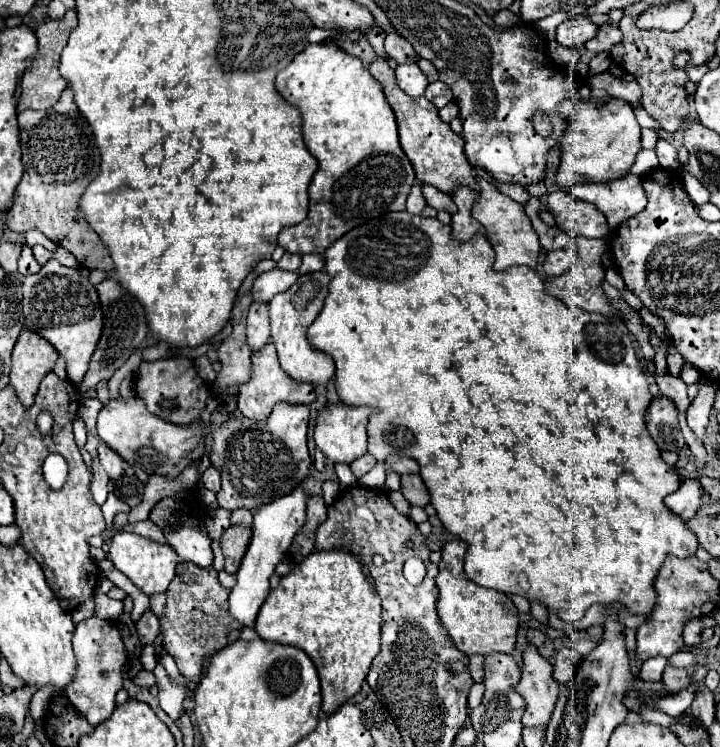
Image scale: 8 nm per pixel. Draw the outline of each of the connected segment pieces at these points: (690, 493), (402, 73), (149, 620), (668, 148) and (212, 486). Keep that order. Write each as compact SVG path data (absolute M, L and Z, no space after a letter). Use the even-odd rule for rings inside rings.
M689 478L689 480L683 480L683 484L673 494L665 496L665 506L675 516L681 516L687 522L695 516L697 508L701 506L701 494L703 494L701 484L693 478Z
M399 64L395 68L395 76L397 76L397 84L399 88L409 94L411 98L417 98L417 96L423 96L425 88L427 88L427 78L425 74L419 70L417 64Z
M151 610L145 612L137 622L137 632L141 644L153 644L155 636L159 634L159 618Z
M659 138L655 152L657 152L657 158L659 158L661 168L667 168L667 170L677 170L677 168L679 168L677 150L673 148L673 144L671 144L671 142L667 142L667 140Z
M209 466L209 468L203 472L201 482L205 484L207 490L211 490L211 492L219 492L219 488L221 488L221 474L219 474L219 470L213 468L213 466Z

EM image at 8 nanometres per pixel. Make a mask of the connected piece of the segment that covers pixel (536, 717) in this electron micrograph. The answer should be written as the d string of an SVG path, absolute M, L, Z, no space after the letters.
M527 642L523 646L523 678L517 692L525 698L525 726L547 726L557 702L559 684L551 674L551 664Z

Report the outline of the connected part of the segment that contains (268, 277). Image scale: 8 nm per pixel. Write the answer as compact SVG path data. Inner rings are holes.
M271 270L261 274L251 290L251 296L255 302L271 302L271 298L279 292L285 292L295 280L299 278L297 272L285 272L285 270Z

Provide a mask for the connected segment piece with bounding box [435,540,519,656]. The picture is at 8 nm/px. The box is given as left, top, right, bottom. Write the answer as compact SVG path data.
M461 540L447 542L443 546L443 558L439 562L439 574L435 578L439 588L439 600L437 600L437 616L445 630L449 632L453 644L457 650L461 650L467 656L473 654L493 654L493 652L511 652L515 648L517 640L517 608L513 602L497 590L483 588L475 582L471 582L463 570L463 560L467 552L467 544Z

